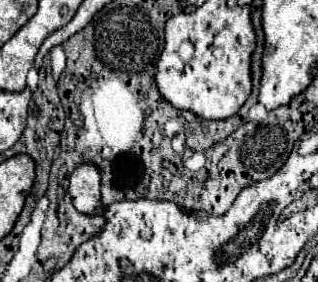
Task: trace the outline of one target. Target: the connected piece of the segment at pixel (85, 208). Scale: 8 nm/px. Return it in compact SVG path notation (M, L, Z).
M92 163L78 165L70 175L68 193L72 197L74 207L80 213L92 215L94 209L100 205L100 173L84 173L84 171L98 171Z

